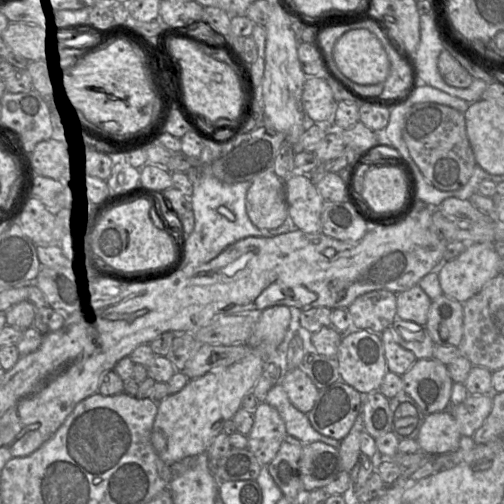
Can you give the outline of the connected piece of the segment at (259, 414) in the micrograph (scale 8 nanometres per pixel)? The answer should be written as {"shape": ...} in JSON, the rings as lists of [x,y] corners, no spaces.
{"shape":[[[263,402],[254,411],[254,424],[247,436],[247,449],[262,466],[267,466],[276,456],[287,431],[278,411]]]}

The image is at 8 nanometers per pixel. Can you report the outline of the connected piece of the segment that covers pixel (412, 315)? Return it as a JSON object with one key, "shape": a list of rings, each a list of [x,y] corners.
{"shape":[[[420,286],[399,292],[396,301],[397,318],[425,326],[432,300]]]}

